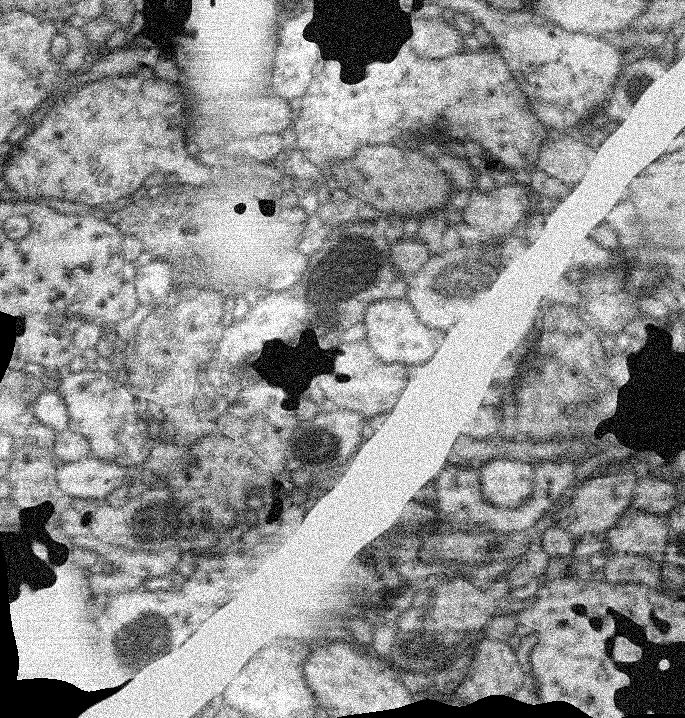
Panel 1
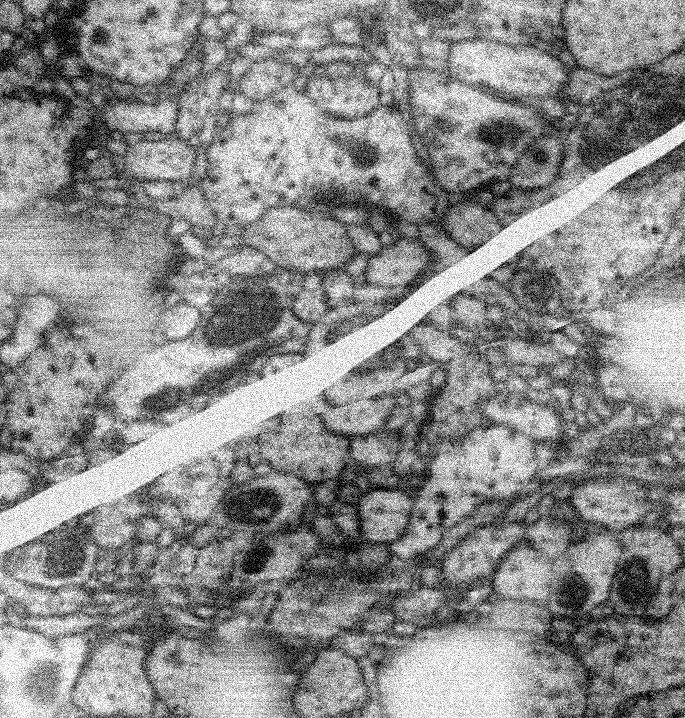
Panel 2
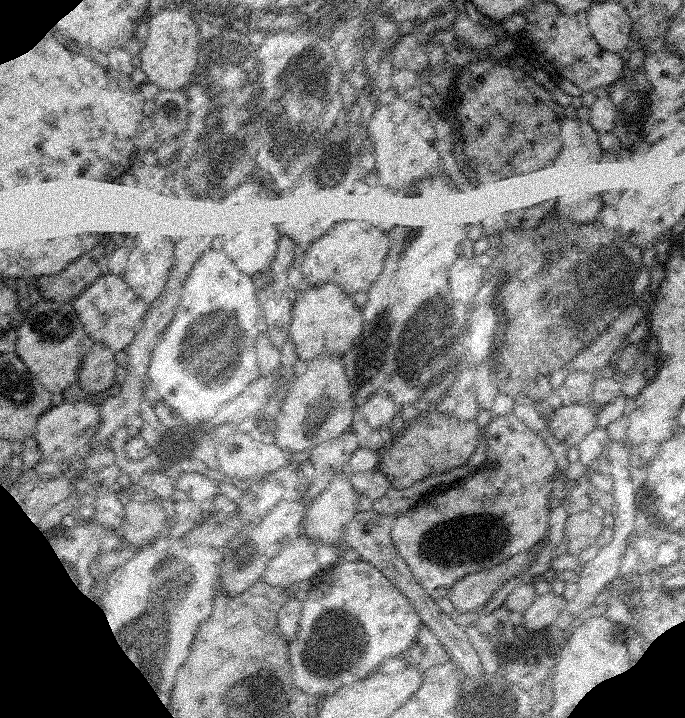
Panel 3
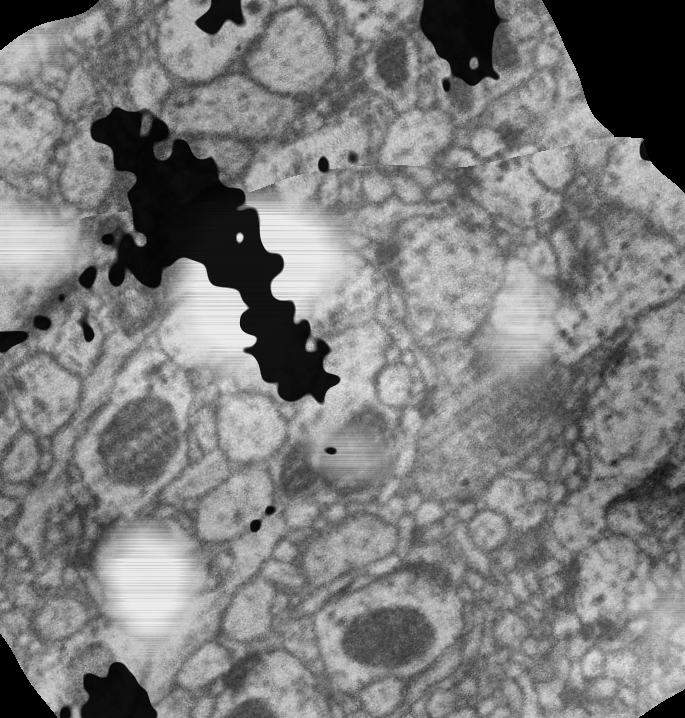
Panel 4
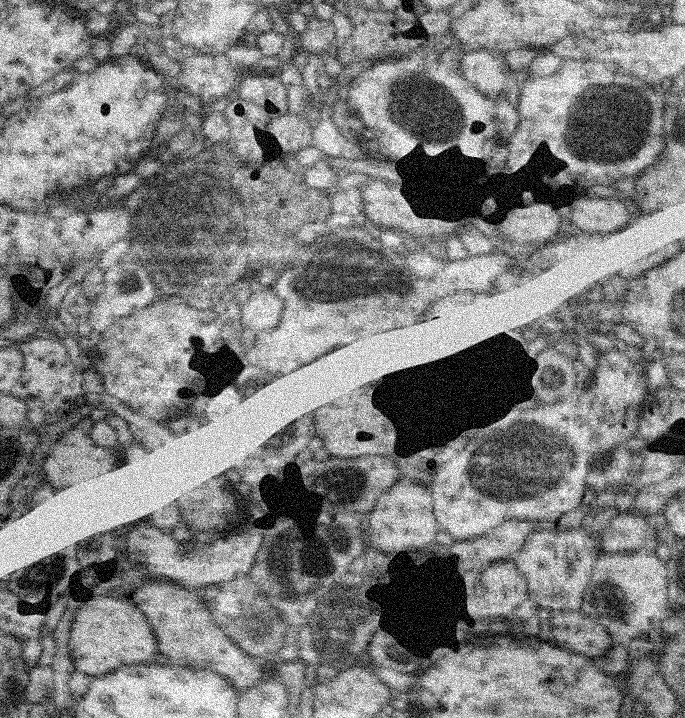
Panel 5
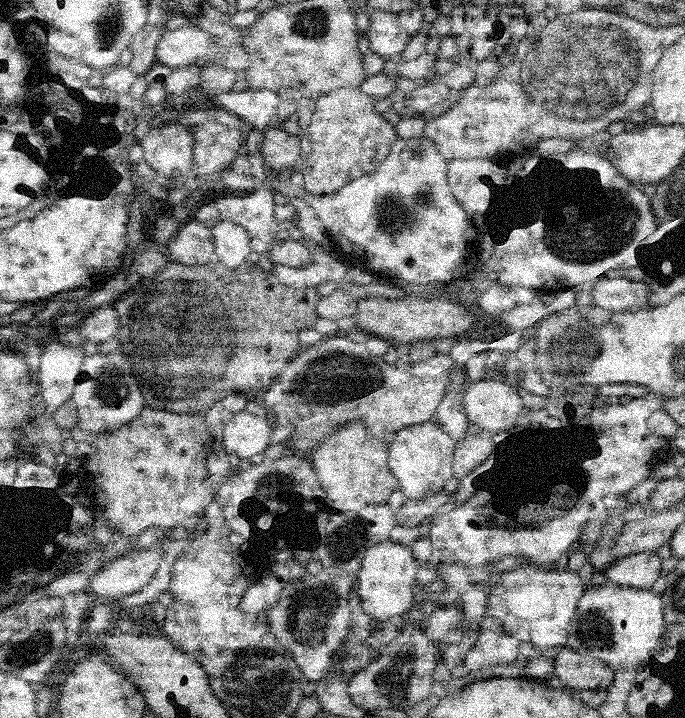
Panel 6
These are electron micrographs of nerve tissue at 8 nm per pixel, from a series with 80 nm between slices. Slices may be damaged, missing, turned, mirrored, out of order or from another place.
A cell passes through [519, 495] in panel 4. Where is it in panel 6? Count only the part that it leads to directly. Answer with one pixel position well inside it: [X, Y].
[232, 242]

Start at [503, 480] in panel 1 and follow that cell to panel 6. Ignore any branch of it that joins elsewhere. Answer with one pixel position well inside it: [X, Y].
[388, 583]

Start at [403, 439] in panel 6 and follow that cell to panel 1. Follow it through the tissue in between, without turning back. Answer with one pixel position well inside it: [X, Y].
[399, 337]

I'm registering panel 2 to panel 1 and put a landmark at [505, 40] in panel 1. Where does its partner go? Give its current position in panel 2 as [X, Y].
[409, 98]

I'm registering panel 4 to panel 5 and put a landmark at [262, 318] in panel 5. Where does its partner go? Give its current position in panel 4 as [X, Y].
[386, 376]

